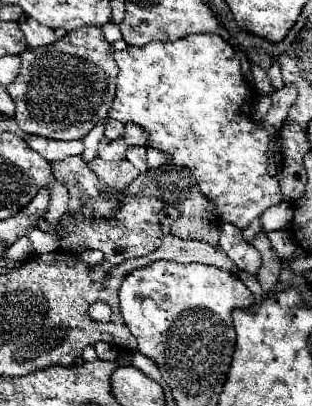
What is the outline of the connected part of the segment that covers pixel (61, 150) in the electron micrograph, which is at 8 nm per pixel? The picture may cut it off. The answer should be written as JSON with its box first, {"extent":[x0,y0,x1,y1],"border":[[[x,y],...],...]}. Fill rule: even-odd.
{"extent":[29,137,83,161],"border":[[[29,137],[29,147],[33,147],[37,153],[41,153],[47,161],[65,159],[69,155],[81,155],[83,153],[83,141],[53,141],[45,137]]]}

